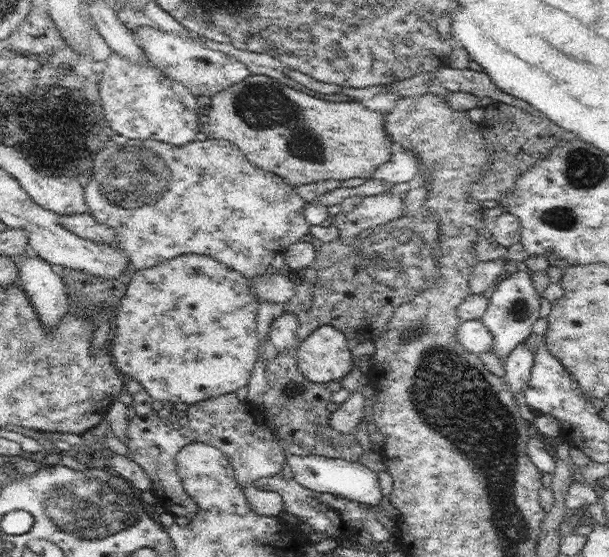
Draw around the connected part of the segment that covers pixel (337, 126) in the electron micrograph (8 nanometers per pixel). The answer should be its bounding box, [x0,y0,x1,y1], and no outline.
[198,74,394,186]

